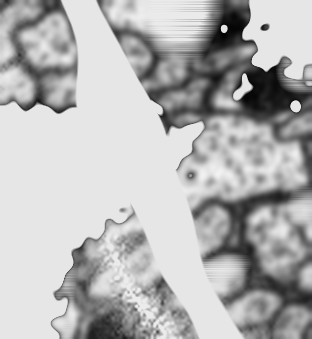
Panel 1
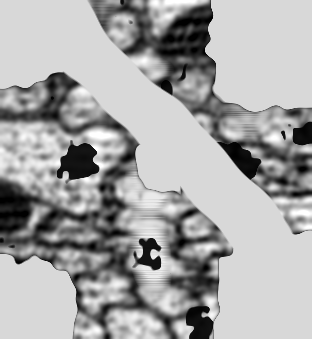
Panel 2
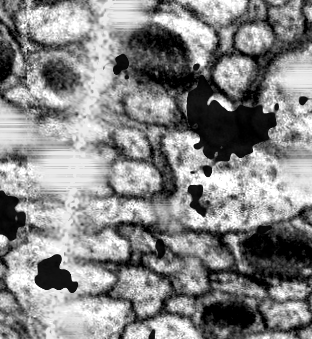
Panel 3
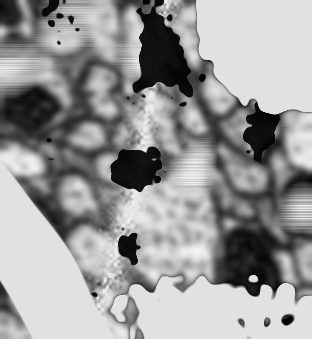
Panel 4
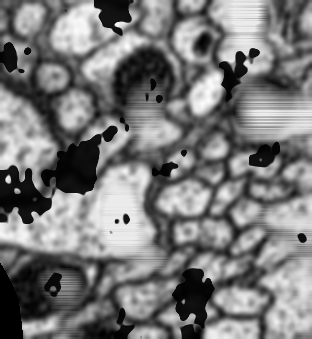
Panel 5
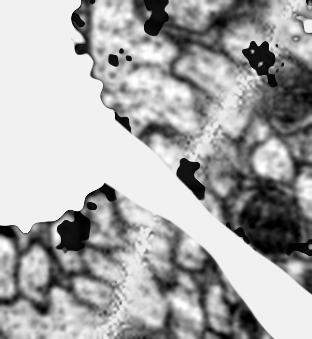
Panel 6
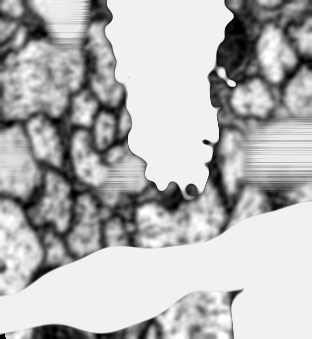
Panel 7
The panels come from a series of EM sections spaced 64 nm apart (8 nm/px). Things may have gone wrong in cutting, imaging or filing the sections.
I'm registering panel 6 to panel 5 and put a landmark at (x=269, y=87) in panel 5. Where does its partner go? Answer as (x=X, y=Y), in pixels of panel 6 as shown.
(x=292, y=228)

